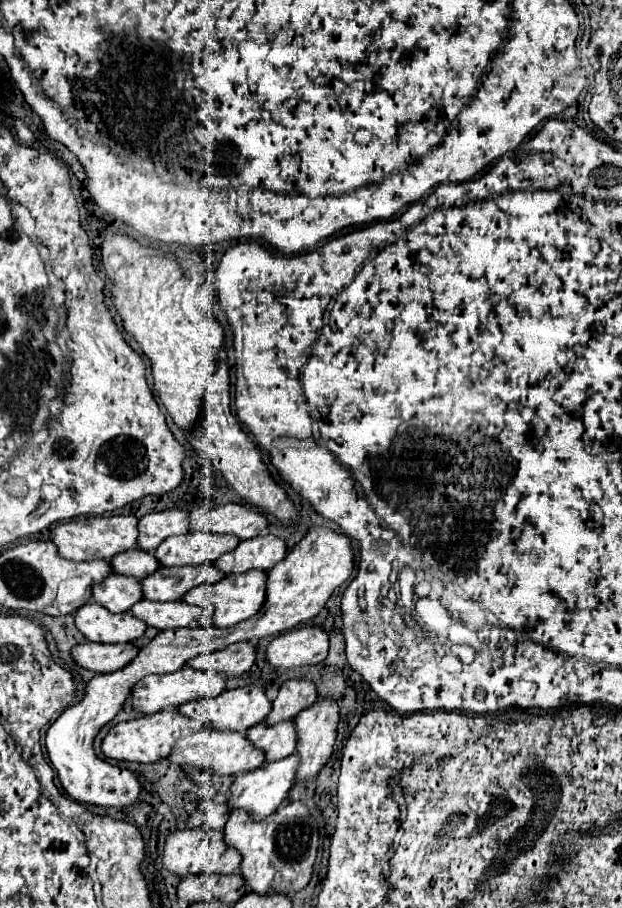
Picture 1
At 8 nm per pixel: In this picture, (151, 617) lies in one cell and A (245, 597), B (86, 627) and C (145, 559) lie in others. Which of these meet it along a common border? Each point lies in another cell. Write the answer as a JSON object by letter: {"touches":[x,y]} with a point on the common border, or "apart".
{"A":{"touches":[192,604]},"B":{"touches":[139,618]},"C":"apart"}

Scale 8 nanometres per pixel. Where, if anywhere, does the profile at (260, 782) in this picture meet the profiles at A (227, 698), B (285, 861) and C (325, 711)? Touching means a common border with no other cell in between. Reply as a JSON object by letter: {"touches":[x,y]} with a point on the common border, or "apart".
{"A":"apart","B":{"touches":[256,818]},"C":{"touches":[297,767]}}

